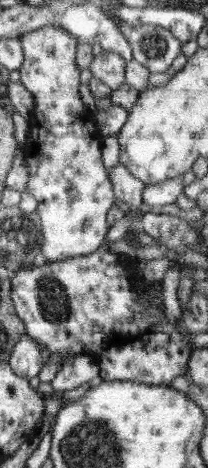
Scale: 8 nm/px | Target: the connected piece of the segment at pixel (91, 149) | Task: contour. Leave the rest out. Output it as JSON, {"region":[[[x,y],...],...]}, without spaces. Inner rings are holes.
{"region":[[[46,25],[19,37],[25,59],[21,68],[24,86],[32,92],[36,106],[31,112],[30,136],[24,153],[29,166],[27,192],[38,202],[36,213],[41,218],[44,242],[42,254],[49,261],[58,261],[96,252],[106,242],[110,230],[107,216],[117,201],[113,182],[102,162],[102,134],[97,125],[96,113],[90,112],[80,100],[80,68],[76,64],[79,42],[56,25]]]}

